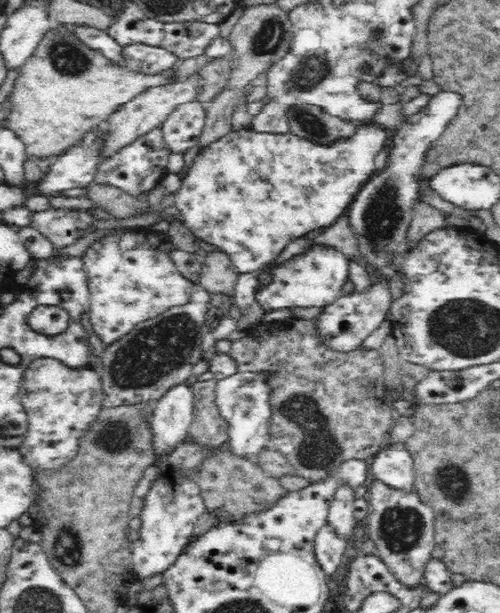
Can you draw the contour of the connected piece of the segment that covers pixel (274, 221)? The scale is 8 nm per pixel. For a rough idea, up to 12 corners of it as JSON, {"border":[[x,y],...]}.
{"border":[[231,131],[175,192],[240,274],[330,227],[391,141]]}

